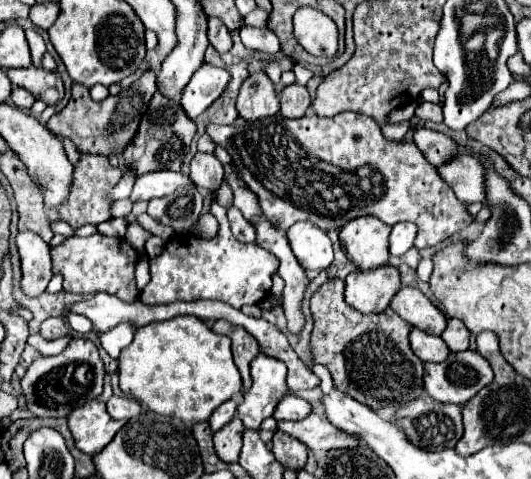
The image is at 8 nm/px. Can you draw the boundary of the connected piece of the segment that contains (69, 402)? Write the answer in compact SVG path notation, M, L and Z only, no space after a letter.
M74 336L70 344L56 356L38 356L22 378L22 394L26 408L36 418L66 418L72 408L86 404L102 394L104 364L98 356L98 348L86 336Z

